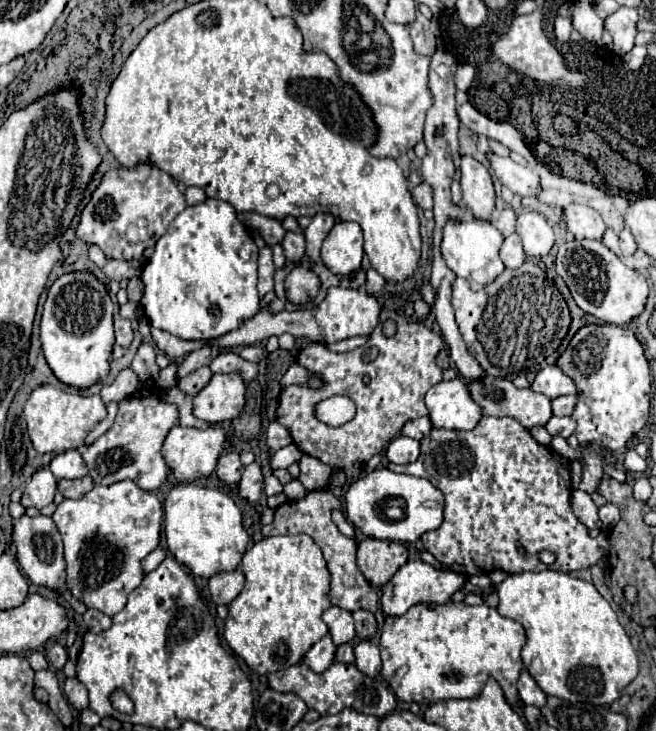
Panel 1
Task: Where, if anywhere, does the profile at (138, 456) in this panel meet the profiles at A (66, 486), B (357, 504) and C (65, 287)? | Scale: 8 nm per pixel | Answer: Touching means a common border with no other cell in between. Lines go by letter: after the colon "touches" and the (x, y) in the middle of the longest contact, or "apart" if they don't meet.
A: touches (91, 477)
B: apart
C: apart

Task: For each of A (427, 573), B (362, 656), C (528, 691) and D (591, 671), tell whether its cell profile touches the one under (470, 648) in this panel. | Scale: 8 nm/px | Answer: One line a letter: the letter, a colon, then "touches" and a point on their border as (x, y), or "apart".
A: touches (417, 604)
B: touches (380, 658)
C: touches (517, 688)
D: touches (522, 628)

